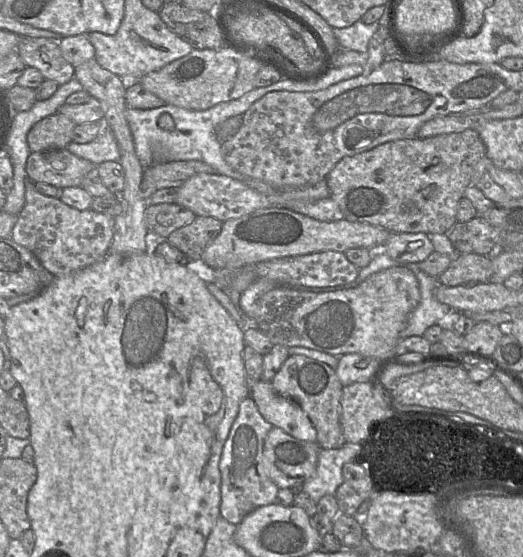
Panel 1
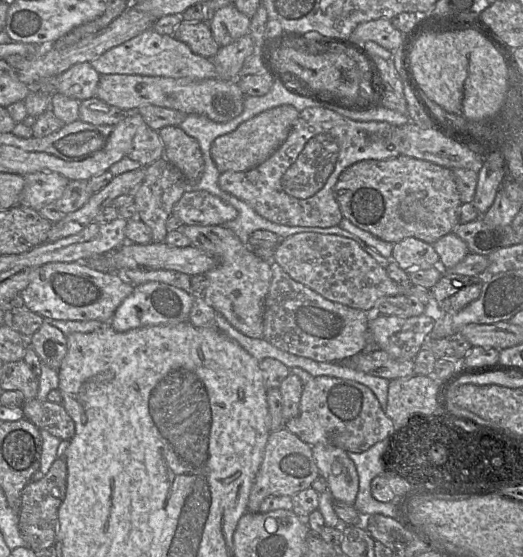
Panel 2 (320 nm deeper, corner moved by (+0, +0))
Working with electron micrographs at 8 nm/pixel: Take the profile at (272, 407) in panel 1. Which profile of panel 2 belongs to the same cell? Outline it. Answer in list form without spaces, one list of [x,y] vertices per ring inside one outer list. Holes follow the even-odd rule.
[[[329,444],[312,446],[312,453],[334,499],[354,505],[359,490],[356,466],[341,448]]]

